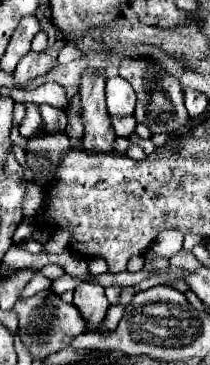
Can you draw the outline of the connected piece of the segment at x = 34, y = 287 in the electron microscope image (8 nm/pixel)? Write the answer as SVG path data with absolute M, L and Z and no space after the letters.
M36 272L36 274L32 276L32 280L26 284L26 288L24 288L24 292L22 292L22 298L24 298L24 296L34 296L36 292L40 292L40 290L44 290L44 288L50 288L50 286L52 286L52 280L46 278L44 274Z

